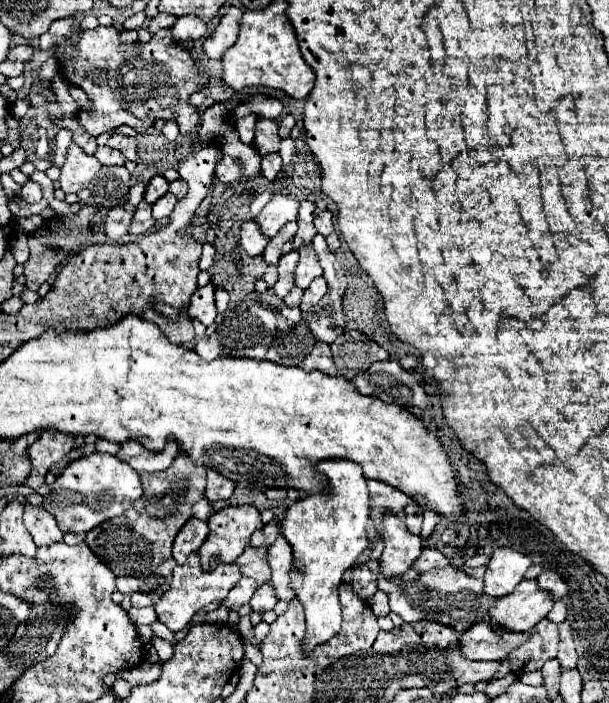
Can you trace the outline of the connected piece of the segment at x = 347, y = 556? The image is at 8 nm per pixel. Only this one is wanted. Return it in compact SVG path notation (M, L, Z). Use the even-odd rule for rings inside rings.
M345 458L321 460L315 464L315 472L327 476L329 486L313 496L295 500L295 504L287 508L283 520L283 536L293 546L295 556L291 570L291 588L305 608L305 652L311 652L317 644L327 642L341 630L337 586L343 580L343 572L351 568L357 556L367 548L365 526L369 520L369 490L357 462Z

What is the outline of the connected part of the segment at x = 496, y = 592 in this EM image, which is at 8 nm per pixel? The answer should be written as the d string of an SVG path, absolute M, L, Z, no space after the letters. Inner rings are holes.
M499 548L493 552L491 562L487 566L487 572L483 576L485 580L485 594L489 596L505 596L515 590L515 586L523 580L527 568L531 566L531 558L527 554L519 554L511 548Z

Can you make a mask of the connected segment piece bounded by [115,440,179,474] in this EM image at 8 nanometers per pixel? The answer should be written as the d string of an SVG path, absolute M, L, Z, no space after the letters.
M127 440L119 444L119 452L115 456L119 456L123 462L127 462L133 470L137 470L139 474L145 472L157 472L157 470L165 470L171 466L173 458L179 454L179 448L175 446L175 442L171 440L159 454L149 452L147 448L143 448L139 442L135 440Z

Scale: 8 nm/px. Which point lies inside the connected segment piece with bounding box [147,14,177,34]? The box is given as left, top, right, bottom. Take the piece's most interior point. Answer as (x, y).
(160, 21)

